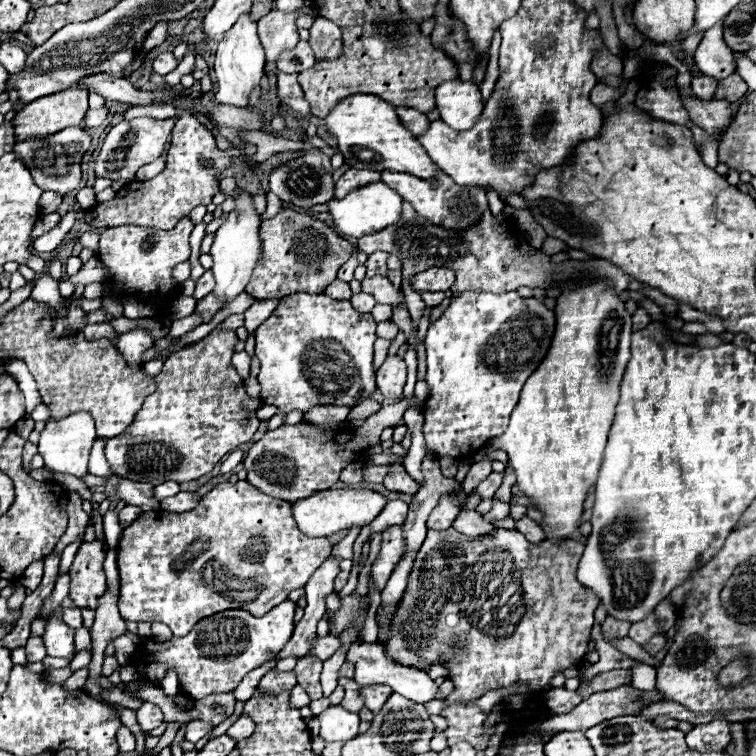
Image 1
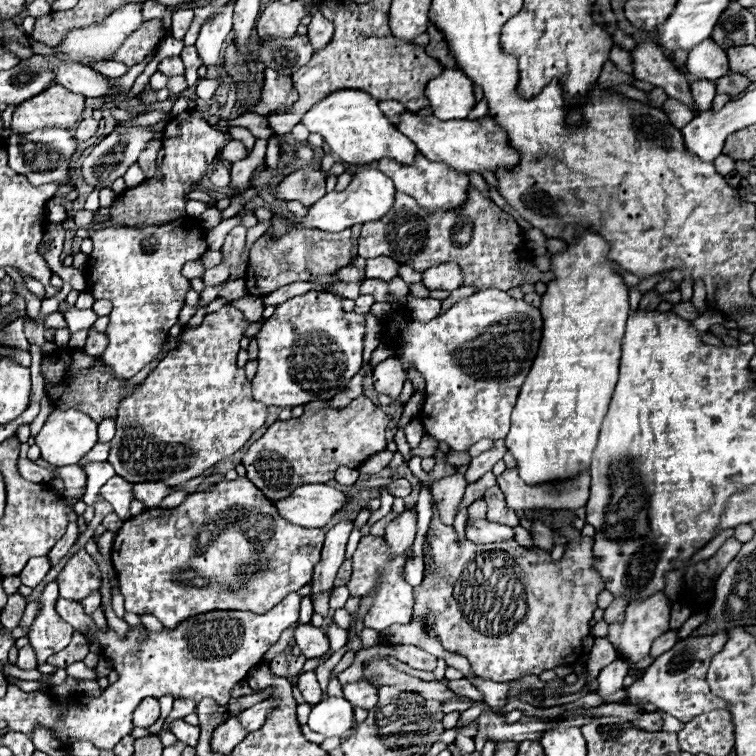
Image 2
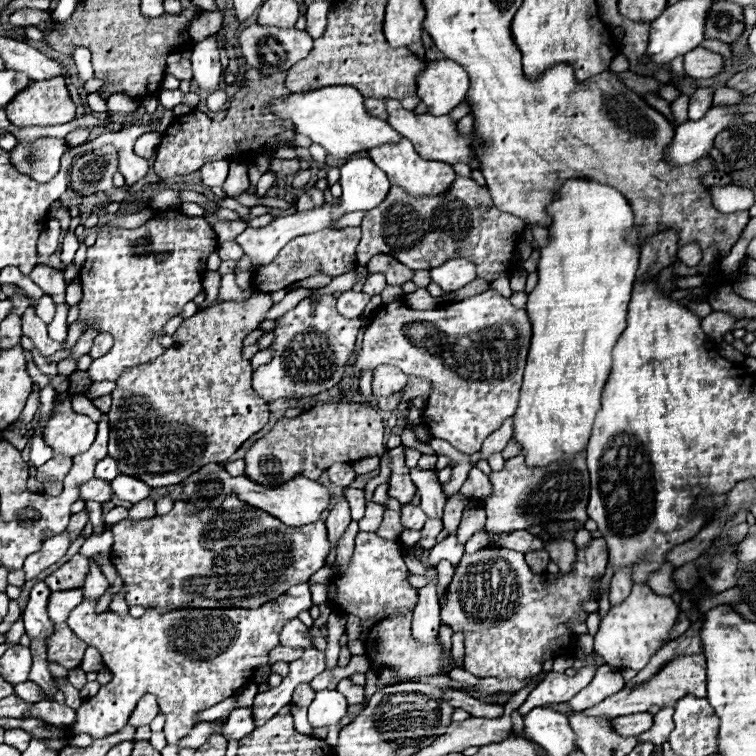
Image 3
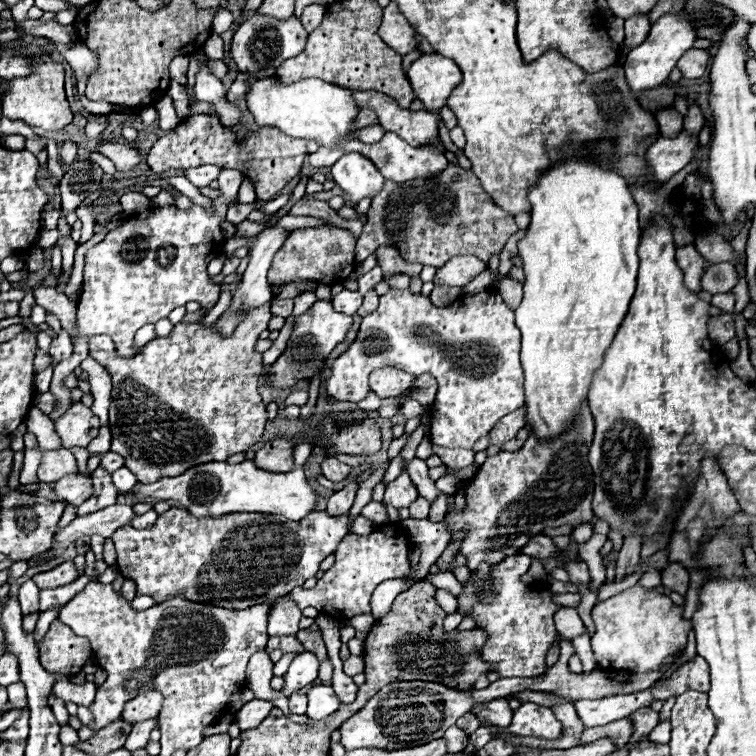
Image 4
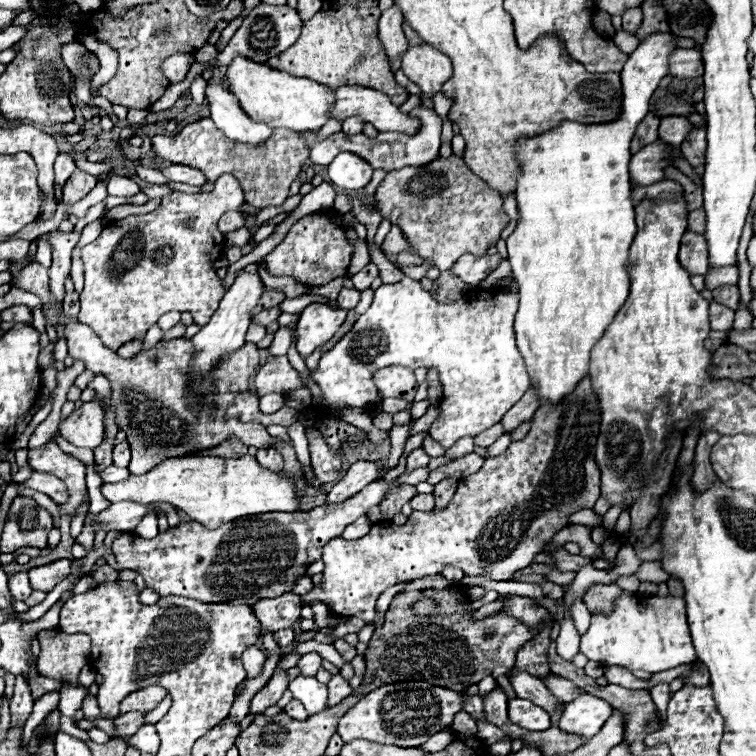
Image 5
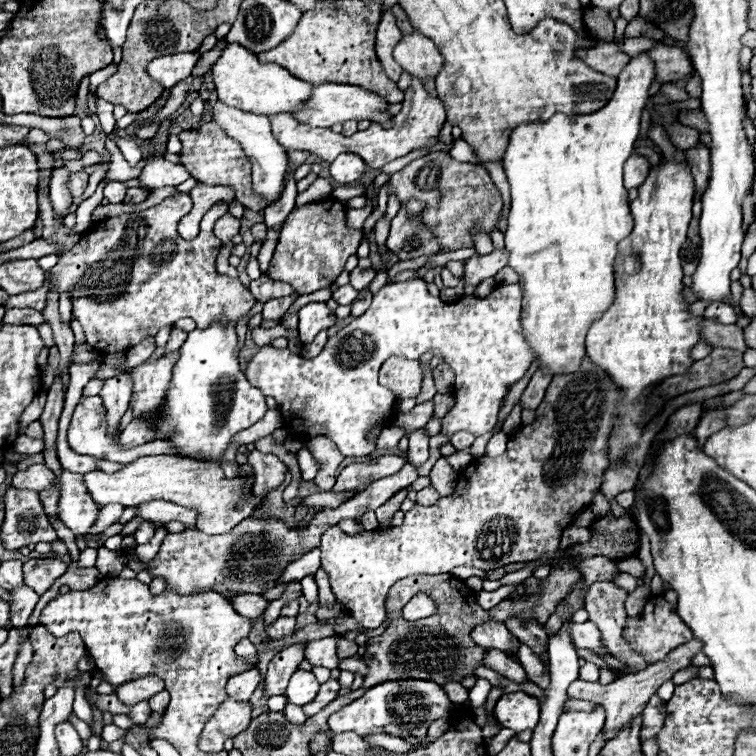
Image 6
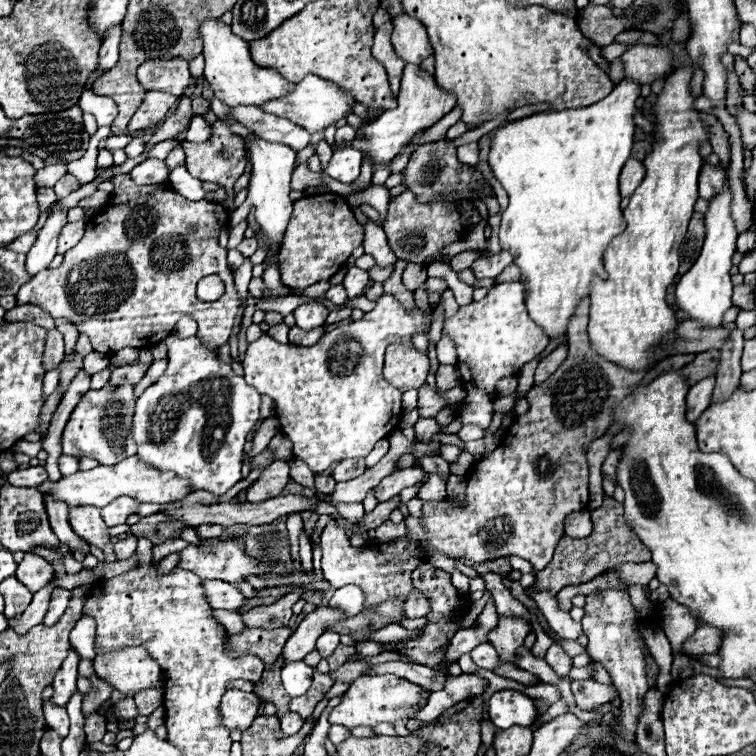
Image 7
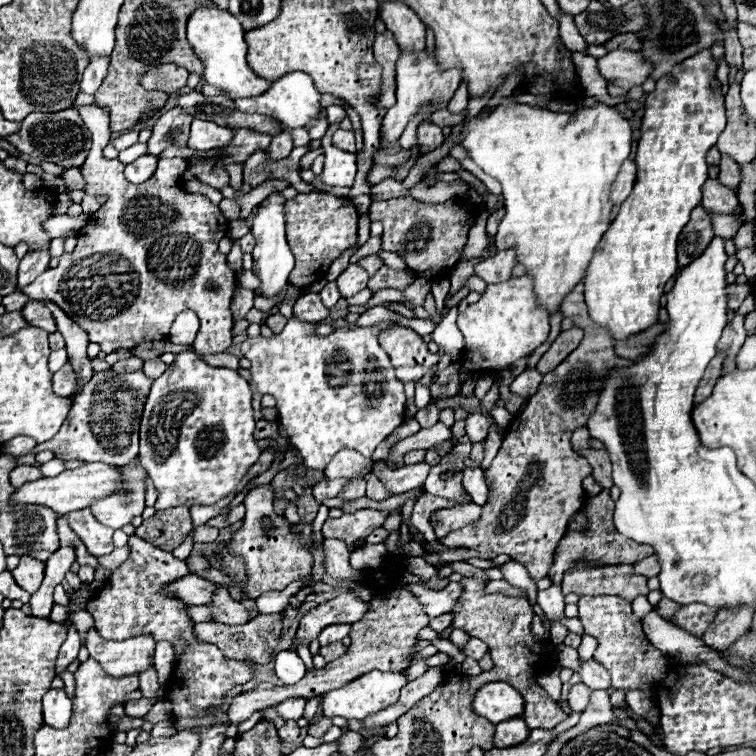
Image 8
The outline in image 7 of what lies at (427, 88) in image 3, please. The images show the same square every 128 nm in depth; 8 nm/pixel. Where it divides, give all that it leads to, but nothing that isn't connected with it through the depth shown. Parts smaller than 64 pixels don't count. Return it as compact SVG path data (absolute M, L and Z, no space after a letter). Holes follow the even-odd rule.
M398 14L392 18L394 32L392 32L392 44L396 54L404 62L416 62L422 64L424 58L432 56L432 44L426 36L426 28L408 14Z

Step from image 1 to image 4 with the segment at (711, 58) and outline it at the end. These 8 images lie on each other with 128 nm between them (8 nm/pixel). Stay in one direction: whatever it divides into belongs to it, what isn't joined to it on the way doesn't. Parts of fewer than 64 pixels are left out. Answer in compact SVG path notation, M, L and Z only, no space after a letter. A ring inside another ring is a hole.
M690 48L680 60L678 60L678 70L682 72L684 78L688 80L694 80L694 78L700 78L706 74L708 66L710 66L710 54L706 50L696 50L696 48Z

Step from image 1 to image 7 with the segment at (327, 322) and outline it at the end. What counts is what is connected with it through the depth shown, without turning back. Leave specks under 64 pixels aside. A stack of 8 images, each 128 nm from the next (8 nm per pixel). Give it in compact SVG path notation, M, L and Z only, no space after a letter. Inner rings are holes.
M308 302L308 304L300 304L294 310L294 316L296 316L296 326L300 326L304 330L312 330L326 322L328 308L320 302Z

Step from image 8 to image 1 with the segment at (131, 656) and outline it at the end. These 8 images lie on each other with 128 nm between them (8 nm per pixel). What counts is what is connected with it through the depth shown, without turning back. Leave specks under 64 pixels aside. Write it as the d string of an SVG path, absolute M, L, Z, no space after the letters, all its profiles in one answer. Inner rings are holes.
M144 702L144 704L136 710L136 720L138 720L140 728L142 728L144 732L148 732L148 730L152 730L152 728L156 728L156 726L162 724L162 712L160 712L158 706L154 706L154 704L150 704L150 702Z

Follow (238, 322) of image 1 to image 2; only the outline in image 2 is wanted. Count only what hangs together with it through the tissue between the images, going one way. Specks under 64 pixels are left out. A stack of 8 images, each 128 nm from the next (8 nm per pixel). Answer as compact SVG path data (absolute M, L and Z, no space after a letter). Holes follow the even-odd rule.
M244 296L240 300L234 300L232 306L236 306L238 310L244 312L244 316L248 318L248 322L260 322L262 314L264 314L264 304L260 298L254 296Z

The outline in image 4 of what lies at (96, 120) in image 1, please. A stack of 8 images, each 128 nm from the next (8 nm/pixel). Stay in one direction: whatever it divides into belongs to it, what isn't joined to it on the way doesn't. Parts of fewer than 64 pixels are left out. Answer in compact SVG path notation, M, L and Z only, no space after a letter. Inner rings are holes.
M64 142L62 144L62 148L60 148L60 158L62 158L62 166L64 168L70 168L72 164L74 164L74 160L76 160L76 144L74 142Z

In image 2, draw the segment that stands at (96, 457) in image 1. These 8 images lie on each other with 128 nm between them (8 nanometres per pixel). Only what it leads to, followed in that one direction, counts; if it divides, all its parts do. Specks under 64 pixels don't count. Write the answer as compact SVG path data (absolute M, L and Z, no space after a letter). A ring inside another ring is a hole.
M109 418L104 419L98 425L98 440L99 441L110 441L115 435L116 423ZM90 462L90 464L86 464L84 472L88 476L88 482L86 482L86 494L82 496L82 500L88 506L94 506L100 486L104 486L104 482L108 482L116 472L108 462Z

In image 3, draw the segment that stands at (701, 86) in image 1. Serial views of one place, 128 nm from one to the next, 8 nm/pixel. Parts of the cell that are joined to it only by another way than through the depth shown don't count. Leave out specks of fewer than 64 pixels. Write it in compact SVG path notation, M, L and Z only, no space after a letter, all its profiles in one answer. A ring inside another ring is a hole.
M698 88L690 96L690 108L688 108L688 120L700 120L704 114L712 108L712 88Z

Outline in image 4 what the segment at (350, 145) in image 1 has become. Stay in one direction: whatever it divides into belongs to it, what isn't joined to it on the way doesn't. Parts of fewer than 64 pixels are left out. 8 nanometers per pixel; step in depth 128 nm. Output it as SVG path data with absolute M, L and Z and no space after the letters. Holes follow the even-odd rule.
M250 76L250 90L246 94L246 104L258 126L276 126L284 134L294 138L318 140L320 144L332 144L336 138L348 134L360 138L362 142L378 142L384 136L384 128L374 124L360 130L352 130L352 118L358 114L358 106L352 102L352 90L326 84L316 78L304 78L294 84L272 84L270 78Z

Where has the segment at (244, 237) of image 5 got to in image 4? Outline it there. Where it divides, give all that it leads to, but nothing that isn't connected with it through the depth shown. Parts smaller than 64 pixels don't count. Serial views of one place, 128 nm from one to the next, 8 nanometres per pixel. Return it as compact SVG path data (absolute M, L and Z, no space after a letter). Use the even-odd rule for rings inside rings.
M244 220L244 222L240 222L240 224L236 226L236 236L246 236L246 238L250 238L250 236L256 236L258 232L262 232L262 230L264 230L262 224Z

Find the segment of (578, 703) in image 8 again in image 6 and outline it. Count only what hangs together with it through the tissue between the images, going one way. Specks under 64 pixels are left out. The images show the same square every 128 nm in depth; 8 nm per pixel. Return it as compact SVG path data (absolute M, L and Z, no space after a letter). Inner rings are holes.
M692 638L690 642L674 648L672 654L668 654L664 660L660 660L660 662L656 662L656 664L650 664L650 666L648 666L646 670L642 670L640 674L626 674L626 676L616 678L612 684L606 684L606 686L602 686L602 684L598 684L598 682L576 680L576 682L572 682L572 686L568 688L568 698L592 700L592 702L604 706L604 710L606 710L606 740L610 740L610 738L616 734L616 730L618 730L620 726L624 726L624 722L632 720L636 714L642 712L644 704L646 704L648 698L662 686L662 682L670 680L670 678L674 676L674 672L686 668L686 666L692 662L694 654L702 652L702 648L704 648L704 642L700 642L698 638Z

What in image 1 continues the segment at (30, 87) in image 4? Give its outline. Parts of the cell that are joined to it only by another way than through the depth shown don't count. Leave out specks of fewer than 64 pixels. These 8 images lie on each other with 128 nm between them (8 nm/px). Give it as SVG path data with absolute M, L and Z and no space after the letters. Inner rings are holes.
M68 88L48 98L38 98L16 112L12 124L18 138L48 136L66 126L80 124L88 112L88 90Z

